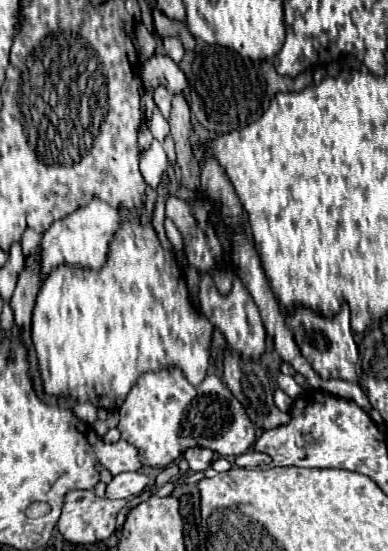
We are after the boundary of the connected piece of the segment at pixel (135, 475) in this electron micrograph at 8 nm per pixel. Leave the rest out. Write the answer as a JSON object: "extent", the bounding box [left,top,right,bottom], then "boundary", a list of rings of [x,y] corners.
{"extent":[106,472,148,498],"boundary":[[[122,472],[112,476],[106,484],[106,498],[132,498],[148,486],[148,478],[142,472]]]}

